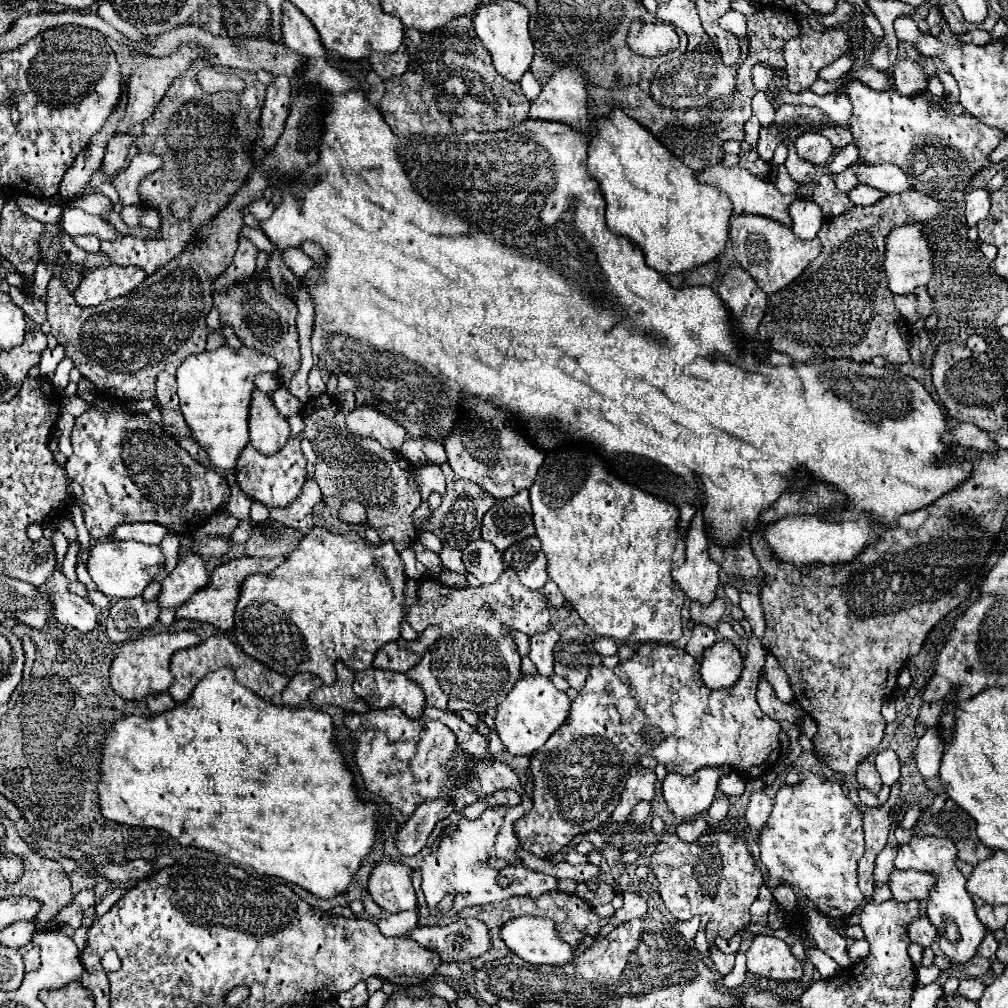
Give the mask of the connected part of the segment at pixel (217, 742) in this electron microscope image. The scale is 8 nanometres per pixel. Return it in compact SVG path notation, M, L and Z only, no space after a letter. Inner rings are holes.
M221 668L201 678L199 684L193 688L191 698L179 704L175 710L151 718L127 716L121 718L117 726L111 728L111 734L107 738L105 758L101 762L101 784L99 784L101 810L107 820L115 820L119 824L129 824L129 826L163 830L171 834L175 840L179 840L181 846L197 846L203 850L211 850L215 854L227 856L237 864L253 868L259 875L279 876L287 882L293 882L309 890L317 898L335 898L347 892L355 874L361 868L361 862L371 854L377 838L377 822L379 822L379 806L359 796L355 788L353 772L349 770L345 762L345 754L339 748L341 744L337 740L335 724L327 712L313 710L313 708L273 706L271 702L259 698L255 692L237 684L231 668Z

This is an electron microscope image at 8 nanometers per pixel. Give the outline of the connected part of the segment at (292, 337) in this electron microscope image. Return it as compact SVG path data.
M265 270L259 280L251 278L249 282L239 284L237 288L229 292L223 292L223 294L215 292L213 298L221 314L221 324L229 326L245 346L273 356L279 362L279 370L275 374L277 380L283 386L289 386L291 378L297 374L299 364L301 364L299 336L297 336L297 326L295 326L295 316L297 316L295 302L273 290L269 274Z

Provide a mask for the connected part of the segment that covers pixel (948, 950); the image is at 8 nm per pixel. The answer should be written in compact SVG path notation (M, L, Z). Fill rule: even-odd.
M913 836L907 844L897 846L895 868L899 870L913 868L913 870L931 872L937 876L937 882L935 886L931 886L929 898L925 900L925 914L939 932L939 938L941 938L939 948L943 950L943 954L949 956L953 964L963 964L975 954L987 930L979 922L975 914L975 906L971 906L971 896L965 890L965 876L955 866L955 858L957 858L957 850L951 840L941 840L935 836L925 836L925 838Z

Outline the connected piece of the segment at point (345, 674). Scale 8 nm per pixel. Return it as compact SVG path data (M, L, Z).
M337 662L335 664L335 672L337 672L337 680L331 686L321 686L319 690L309 694L309 700L313 706L323 706L323 704L335 704L347 712L367 712L369 706L365 706L365 702L357 700L353 694L353 678L355 674L343 664Z

